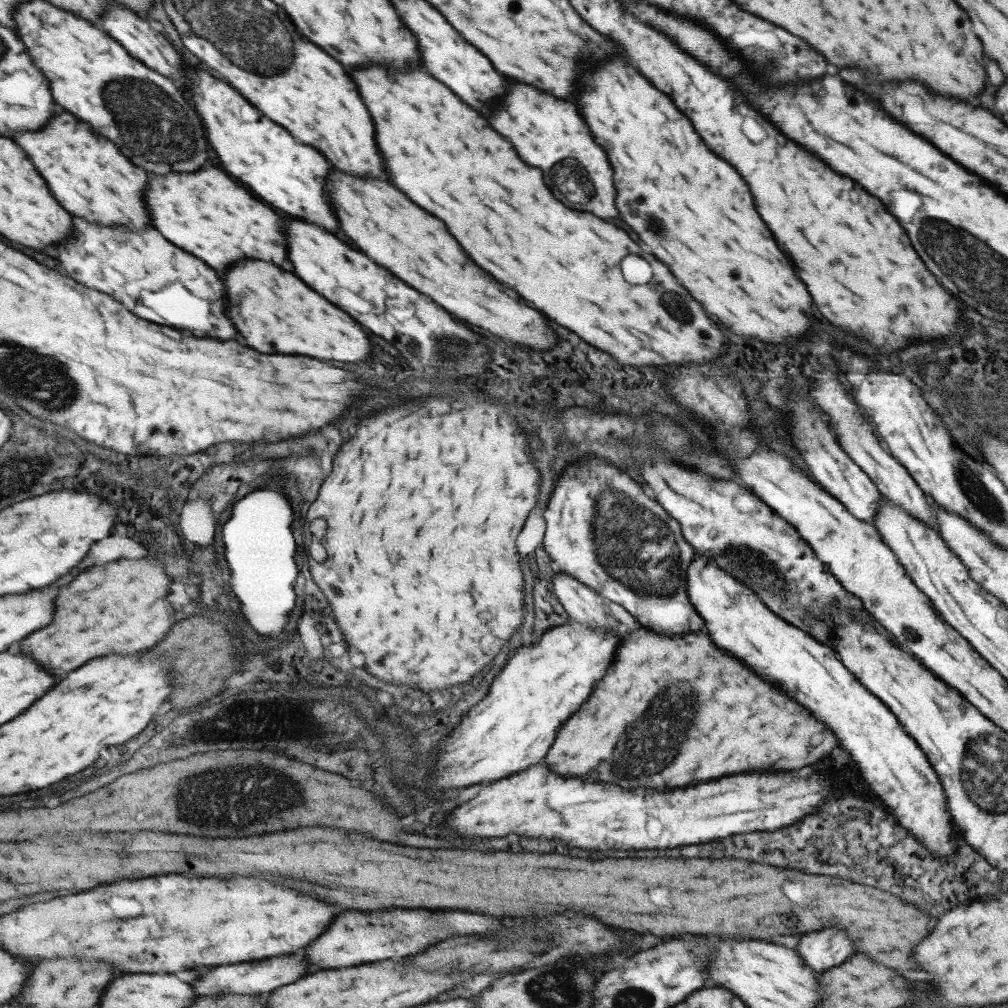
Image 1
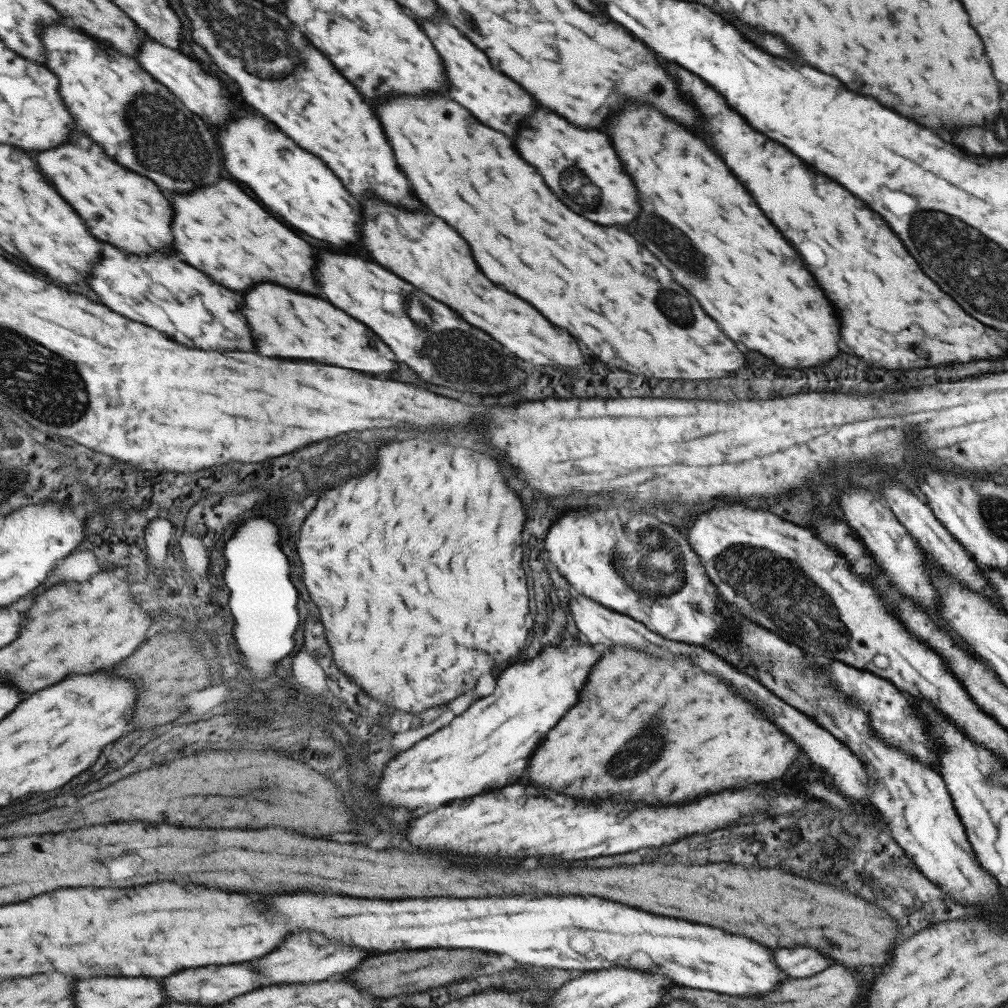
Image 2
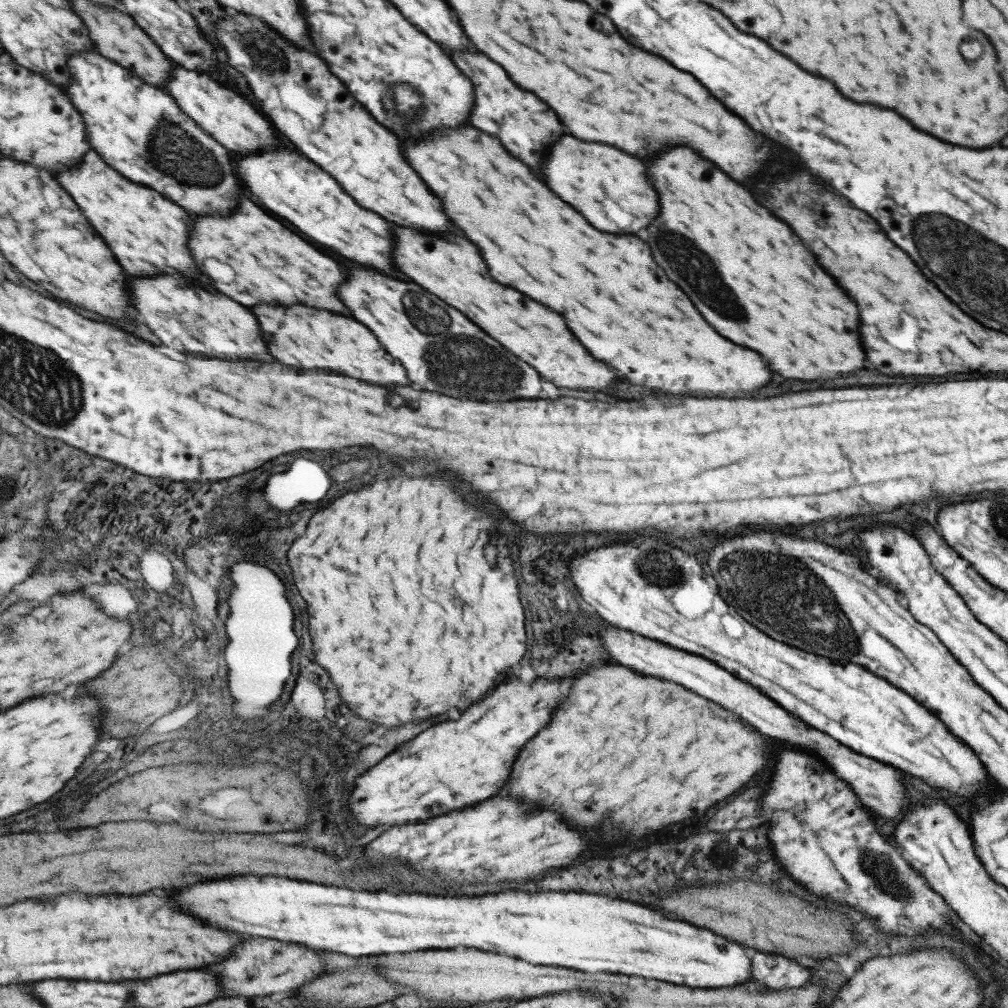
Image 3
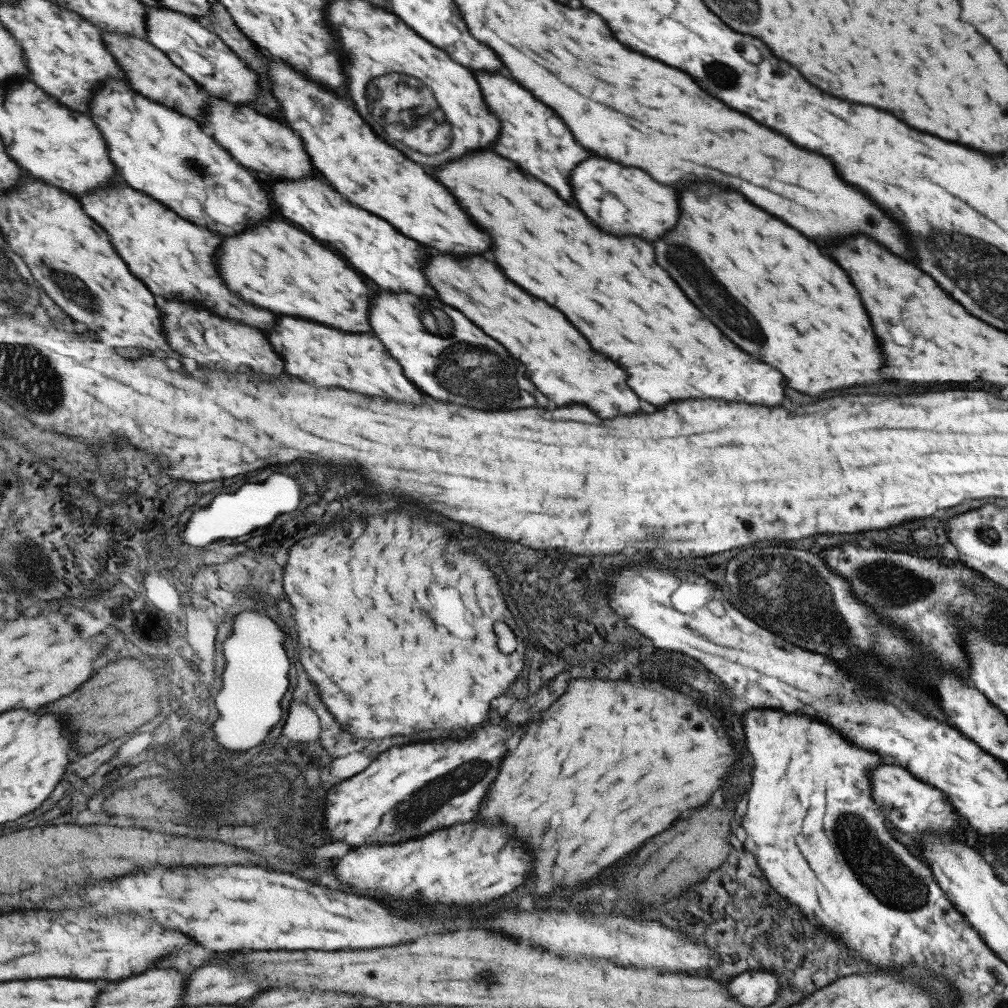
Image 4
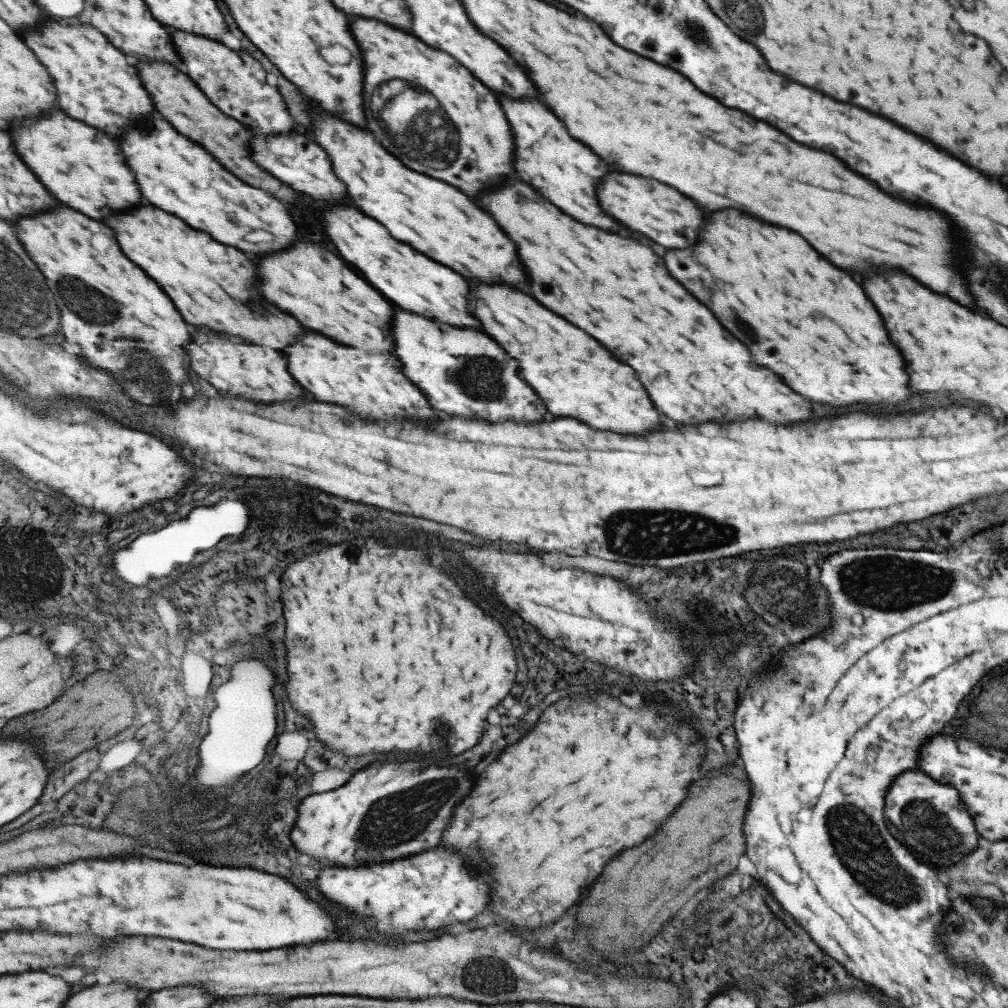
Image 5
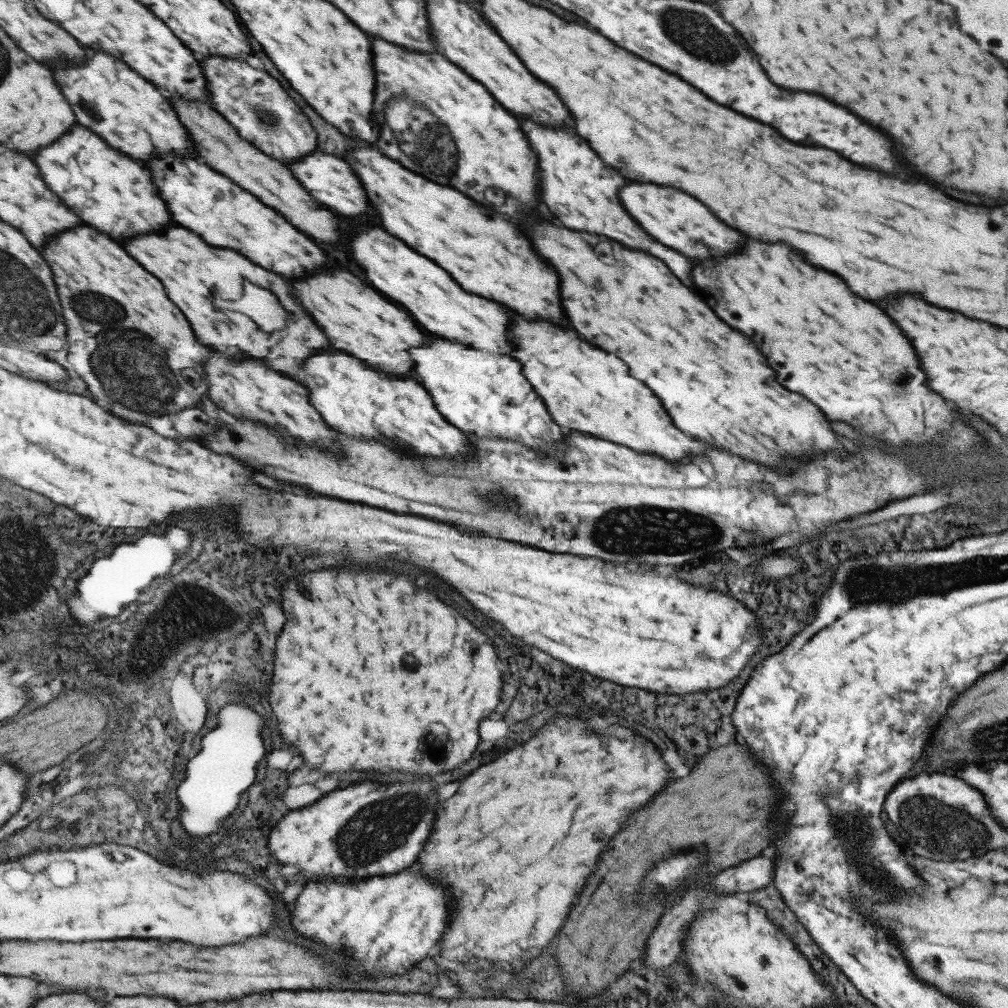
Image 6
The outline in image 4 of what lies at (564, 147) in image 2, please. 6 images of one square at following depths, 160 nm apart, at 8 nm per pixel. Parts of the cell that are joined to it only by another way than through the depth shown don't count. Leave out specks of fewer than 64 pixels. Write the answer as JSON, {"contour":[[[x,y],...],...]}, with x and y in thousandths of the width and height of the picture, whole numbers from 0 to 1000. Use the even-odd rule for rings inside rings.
{"contour":[[[582,157],[572,163],[566,173],[572,206],[604,232],[632,232],[642,238],[652,238],[672,222],[672,190],[652,183],[638,169],[620,167],[596,157]]]}

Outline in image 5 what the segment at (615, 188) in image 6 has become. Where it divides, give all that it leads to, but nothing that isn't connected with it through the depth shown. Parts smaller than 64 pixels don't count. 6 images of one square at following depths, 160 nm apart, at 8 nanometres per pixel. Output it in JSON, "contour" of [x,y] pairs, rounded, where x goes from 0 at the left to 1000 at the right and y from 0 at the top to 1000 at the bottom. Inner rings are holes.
{"contour":[[[495,95],[501,117],[505,119],[509,137],[511,137],[511,171],[523,183],[527,183],[539,196],[543,196],[549,204],[553,204],[559,212],[568,218],[590,224],[594,228],[604,228],[610,232],[620,232],[628,236],[636,236],[632,230],[620,228],[606,214],[602,214],[590,194],[590,185],[594,177],[604,169],[604,165],[590,155],[576,141],[568,139],[561,125],[535,101],[513,101],[501,95]]]}

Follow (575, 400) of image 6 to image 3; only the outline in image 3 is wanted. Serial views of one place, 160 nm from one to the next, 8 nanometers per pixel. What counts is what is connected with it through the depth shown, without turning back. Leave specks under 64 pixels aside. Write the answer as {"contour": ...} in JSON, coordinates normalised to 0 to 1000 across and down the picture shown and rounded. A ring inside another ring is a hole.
{"contour":[[[390,224],[390,232],[390,256],[396,270],[416,282],[420,288],[436,294],[441,302],[459,310],[467,319],[471,319],[471,323],[479,325],[483,333],[487,333],[509,353],[531,365],[539,377],[547,379],[553,385],[564,387],[602,389],[608,383],[610,369],[582,351],[582,347],[563,327],[559,315],[519,294],[517,290],[493,282],[485,274],[475,248],[467,240],[449,232],[445,232],[445,236],[414,232],[398,224]]]}

